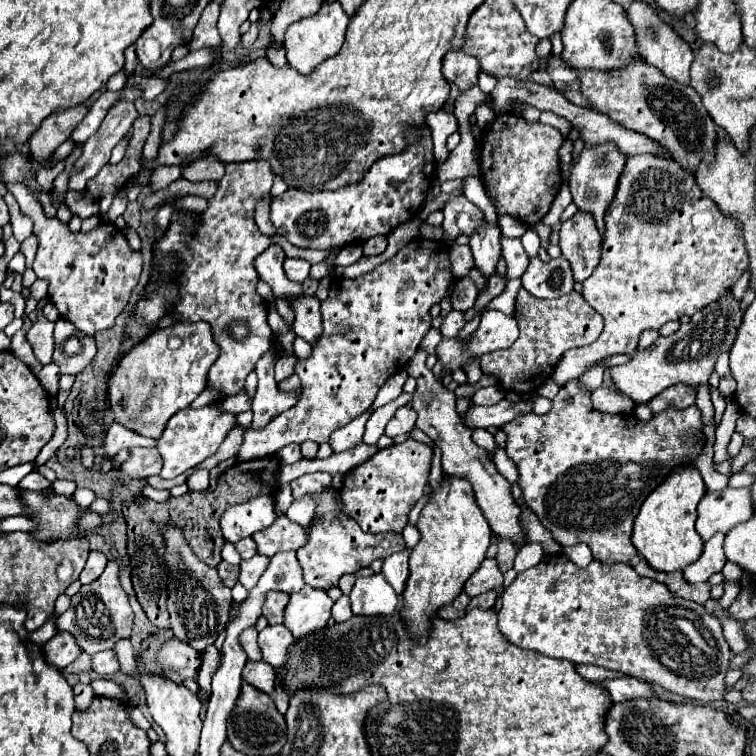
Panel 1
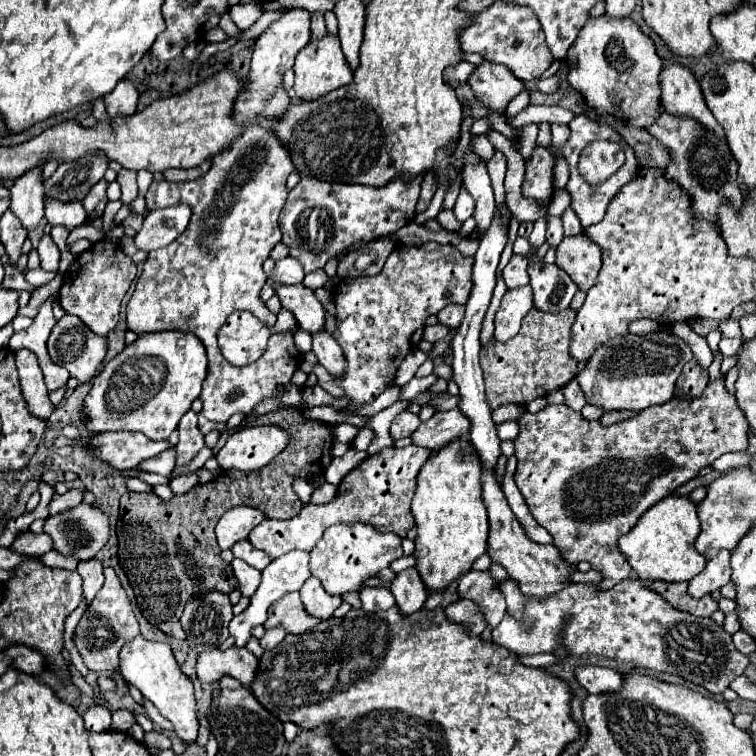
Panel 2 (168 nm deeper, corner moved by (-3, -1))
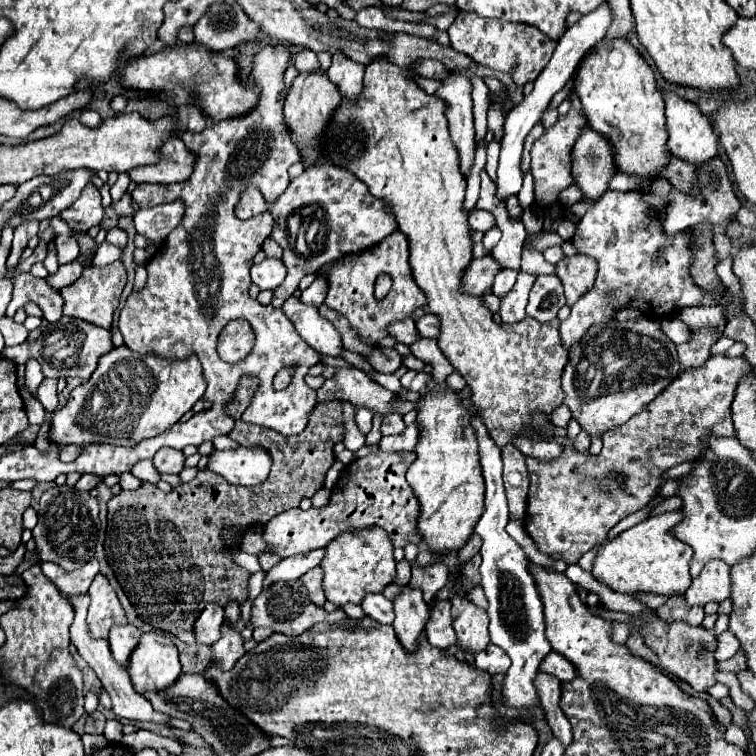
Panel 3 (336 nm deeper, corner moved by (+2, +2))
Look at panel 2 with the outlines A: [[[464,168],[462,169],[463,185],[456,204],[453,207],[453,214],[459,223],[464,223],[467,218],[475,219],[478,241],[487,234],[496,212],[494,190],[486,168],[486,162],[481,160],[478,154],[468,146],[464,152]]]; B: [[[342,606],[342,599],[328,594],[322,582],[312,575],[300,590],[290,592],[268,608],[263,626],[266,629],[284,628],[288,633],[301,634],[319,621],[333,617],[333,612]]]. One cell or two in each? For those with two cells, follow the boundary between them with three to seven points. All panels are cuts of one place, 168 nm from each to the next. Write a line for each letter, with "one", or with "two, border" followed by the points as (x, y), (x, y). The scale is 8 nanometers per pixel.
A: two, border (464, 184), (474, 202), (472, 216)
B: two, border (298, 590), (304, 609), (319, 620)

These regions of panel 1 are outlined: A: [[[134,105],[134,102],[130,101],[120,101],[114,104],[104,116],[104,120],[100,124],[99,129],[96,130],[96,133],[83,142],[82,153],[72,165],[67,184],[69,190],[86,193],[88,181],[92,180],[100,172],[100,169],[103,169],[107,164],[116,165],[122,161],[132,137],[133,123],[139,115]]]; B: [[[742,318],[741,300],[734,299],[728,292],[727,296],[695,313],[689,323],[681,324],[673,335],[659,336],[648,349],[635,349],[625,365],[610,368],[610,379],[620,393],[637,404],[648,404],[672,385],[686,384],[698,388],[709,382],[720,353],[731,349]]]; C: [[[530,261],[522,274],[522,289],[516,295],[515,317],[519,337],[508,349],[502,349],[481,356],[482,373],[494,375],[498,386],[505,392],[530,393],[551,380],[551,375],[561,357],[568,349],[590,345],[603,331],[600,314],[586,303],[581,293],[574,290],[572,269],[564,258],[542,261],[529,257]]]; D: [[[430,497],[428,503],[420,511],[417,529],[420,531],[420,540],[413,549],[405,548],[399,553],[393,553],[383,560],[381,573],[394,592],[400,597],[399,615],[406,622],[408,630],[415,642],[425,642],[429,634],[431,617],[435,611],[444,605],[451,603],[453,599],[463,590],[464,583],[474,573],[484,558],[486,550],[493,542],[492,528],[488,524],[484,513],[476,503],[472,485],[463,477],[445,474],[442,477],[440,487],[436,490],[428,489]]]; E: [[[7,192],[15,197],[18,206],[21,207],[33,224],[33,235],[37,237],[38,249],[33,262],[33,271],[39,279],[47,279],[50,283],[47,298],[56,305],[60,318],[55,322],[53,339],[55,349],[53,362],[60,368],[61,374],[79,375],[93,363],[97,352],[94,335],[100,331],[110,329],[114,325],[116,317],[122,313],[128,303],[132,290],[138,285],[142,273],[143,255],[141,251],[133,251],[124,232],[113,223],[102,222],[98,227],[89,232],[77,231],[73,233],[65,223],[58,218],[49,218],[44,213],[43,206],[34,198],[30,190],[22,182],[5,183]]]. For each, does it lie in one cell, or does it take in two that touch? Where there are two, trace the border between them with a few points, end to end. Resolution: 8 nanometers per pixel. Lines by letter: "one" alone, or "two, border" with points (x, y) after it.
A: two, border (131, 130), (113, 147), (109, 153), (108, 163)
B: one
C: two, border (522, 288), (540, 299), (559, 297), (573, 290)
D: two, border (411, 550), (408, 557), (409, 574), (404, 590), (399, 596)
E: two, border (60, 318), (66, 318), (85, 334), (92, 336)

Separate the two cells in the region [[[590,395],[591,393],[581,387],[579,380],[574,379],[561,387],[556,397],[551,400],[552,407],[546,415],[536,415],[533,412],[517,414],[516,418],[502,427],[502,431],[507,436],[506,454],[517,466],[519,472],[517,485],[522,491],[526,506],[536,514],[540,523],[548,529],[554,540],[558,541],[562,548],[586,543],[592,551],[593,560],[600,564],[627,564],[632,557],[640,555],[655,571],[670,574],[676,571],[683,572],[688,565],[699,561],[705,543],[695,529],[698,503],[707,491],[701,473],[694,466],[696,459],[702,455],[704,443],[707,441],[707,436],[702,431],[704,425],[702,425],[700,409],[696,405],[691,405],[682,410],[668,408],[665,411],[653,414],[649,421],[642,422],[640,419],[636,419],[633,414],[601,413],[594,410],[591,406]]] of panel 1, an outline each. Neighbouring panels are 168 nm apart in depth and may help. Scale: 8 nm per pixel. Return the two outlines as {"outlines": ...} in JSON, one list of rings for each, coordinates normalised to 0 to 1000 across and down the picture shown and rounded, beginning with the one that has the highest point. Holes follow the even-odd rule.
{"outlines":[[[[759,501],[753,504],[742,512],[735,525],[730,528],[730,538],[722,549],[709,549],[705,545],[684,548],[683,553],[669,560],[664,565],[664,570],[671,577],[669,601],[683,614],[687,630],[684,642],[690,649],[696,669],[698,669],[709,684],[714,688],[714,692],[725,700],[733,714],[738,716],[743,725],[765,718],[775,718],[783,729],[784,741],[791,742],[794,746],[829,746],[836,737],[845,734],[841,724],[836,721],[835,708],[839,696],[840,684],[844,683],[845,673],[856,660],[857,655],[870,646],[877,636],[890,626],[890,620],[898,619],[902,615],[919,615],[921,607],[929,602],[931,594],[931,586],[935,583],[935,577],[930,573],[929,562],[929,546],[921,536],[914,536],[907,541],[892,541],[884,540],[873,546],[864,548],[858,557],[847,557],[841,554],[837,548],[808,548],[795,546],[786,542],[782,537],[780,529],[782,520],[769,512],[766,503]]],[[[902,615],[890,620],[890,626],[852,661],[840,684],[836,721],[866,755],[886,759],[903,757],[910,747],[925,742],[929,734],[933,717],[919,700],[919,689],[923,665],[934,653],[935,644],[921,619],[918,615]]]]}

